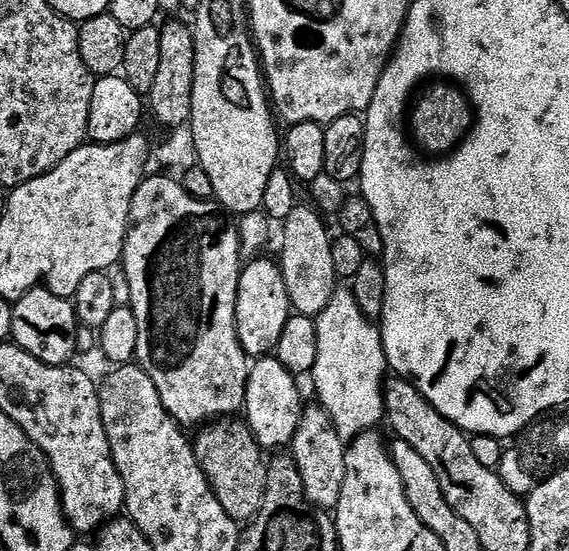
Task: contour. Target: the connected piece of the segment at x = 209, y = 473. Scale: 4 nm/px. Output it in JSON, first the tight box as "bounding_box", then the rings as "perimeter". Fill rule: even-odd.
{"bounding_box":[194,419,270,523],"perimeter":[[[216,419],[211,423],[205,424],[199,430],[201,433],[197,437],[194,437],[195,455],[197,463],[205,475],[205,479],[211,485],[211,489],[217,497],[218,503],[221,505],[224,517],[228,519],[233,517],[236,521],[248,523],[256,516],[256,513],[260,510],[261,503],[264,501],[270,473],[264,470],[265,454],[262,452],[260,446],[256,444],[256,439],[252,435],[251,429],[248,428],[243,420],[232,420],[236,419]]]}

